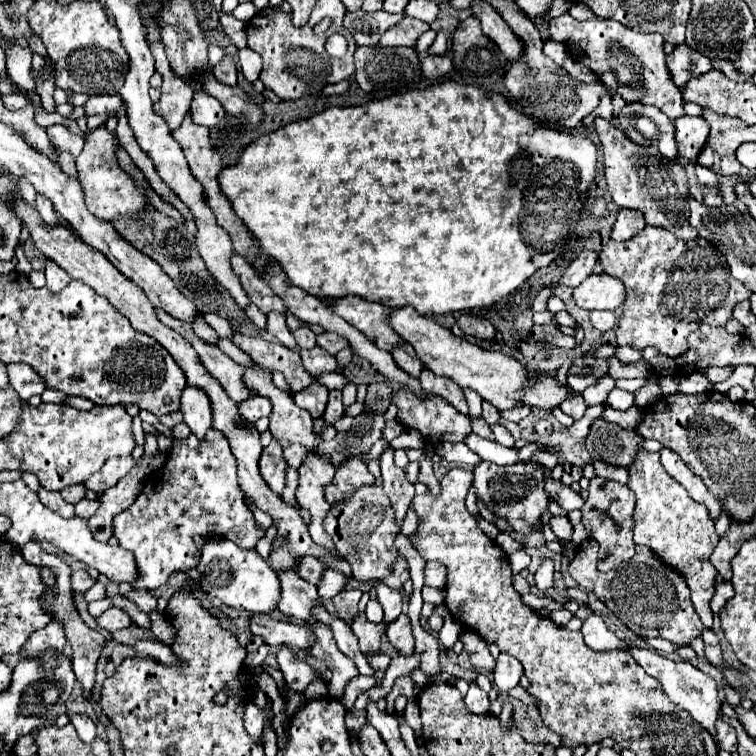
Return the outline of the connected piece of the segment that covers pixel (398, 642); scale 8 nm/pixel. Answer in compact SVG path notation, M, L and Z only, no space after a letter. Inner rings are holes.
M400 615L396 621L392 621L388 625L388 639L390 643L396 647L396 651L400 655L412 655L414 653L414 635L412 635L412 627L410 627L410 619L408 615Z

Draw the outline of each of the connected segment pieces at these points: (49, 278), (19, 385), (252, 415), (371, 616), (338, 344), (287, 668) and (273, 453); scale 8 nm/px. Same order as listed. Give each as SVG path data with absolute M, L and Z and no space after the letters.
M48 259L46 263L46 287L52 291L52 293L60 293L60 289L64 289L72 279L68 277L68 273L64 273L64 269L60 269L54 261Z
M10 363L8 377L10 377L10 385L20 395L22 401L28 401L32 395L42 395L42 391L46 389L40 377L36 377L34 369L24 363Z
M252 395L252 397L248 397L248 401L242 401L238 405L238 411L248 423L256 423L260 417L266 417L272 411L272 405L270 405L268 397Z
M370 599L368 601L368 605L366 605L366 617L372 623L380 623L384 619L384 611L382 611L382 605L380 605L378 599Z
M324 331L324 333L318 333L318 335L316 335L316 345L322 347L322 349L326 349L328 353L336 355L340 349L348 347L348 341L344 341L344 337L338 337L336 333Z
M282 647L276 655L284 681L298 693L302 693L314 679L324 679L316 669L312 669L306 661L298 661L296 653L290 647Z
M276 439L262 451L260 475L276 495L282 495L284 477L286 477L286 461L282 457L282 447Z

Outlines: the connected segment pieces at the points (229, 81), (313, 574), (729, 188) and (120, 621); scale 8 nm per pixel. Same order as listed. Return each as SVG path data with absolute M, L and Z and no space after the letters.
M226 55L216 67L212 67L212 73L214 73L214 77L220 81L220 83L224 83L224 85L236 85L236 63L234 63L234 59L230 57L230 55Z
M300 557L298 561L296 561L296 571L298 571L298 575L304 579L304 581L308 581L308 583L318 583L318 579L320 579L320 573L322 573L322 569L324 569L324 565L320 563L320 559L316 559L316 557Z
M720 177L720 183L722 183L720 193L722 193L726 205L732 205L734 199L736 199L736 195L734 195L734 183L736 183L736 181L738 181L738 177L726 177L726 179Z
M116 607L104 611L96 621L98 621L98 625L100 625L102 629L106 629L106 631L110 631L110 633L114 633L114 631L118 631L118 629L124 629L124 627L132 627L132 621L130 621L128 613L122 611L122 609L116 609Z

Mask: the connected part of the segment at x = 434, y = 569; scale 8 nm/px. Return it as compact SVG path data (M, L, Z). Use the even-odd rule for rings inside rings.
M426 563L424 581L430 587L442 589L446 585L446 569L444 569L444 565L442 563Z

